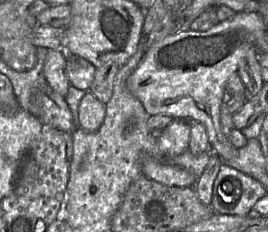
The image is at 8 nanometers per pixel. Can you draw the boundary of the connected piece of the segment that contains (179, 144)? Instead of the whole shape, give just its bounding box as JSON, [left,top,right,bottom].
[155,120,191,158]

